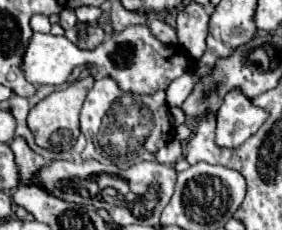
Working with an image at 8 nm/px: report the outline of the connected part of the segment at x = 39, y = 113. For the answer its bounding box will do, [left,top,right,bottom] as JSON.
[28,76,94,152]

